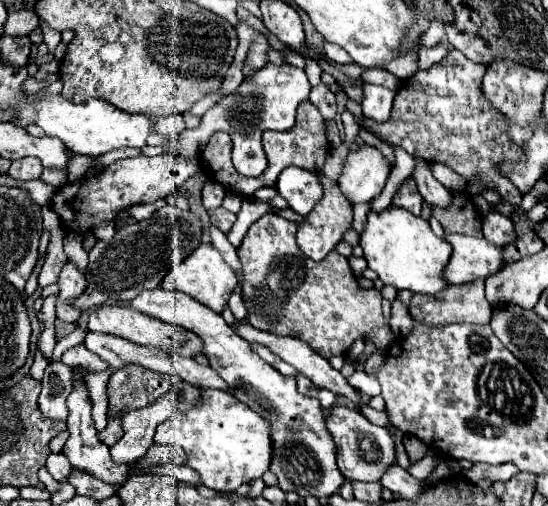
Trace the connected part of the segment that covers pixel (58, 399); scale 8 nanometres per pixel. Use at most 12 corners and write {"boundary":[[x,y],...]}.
{"boundary":[[48,363],[38,397],[44,417],[64,421],[72,367]]}

